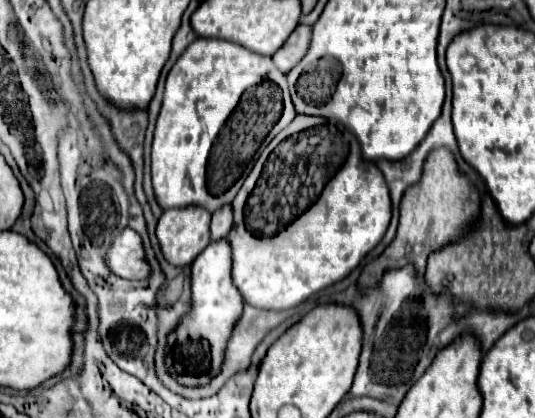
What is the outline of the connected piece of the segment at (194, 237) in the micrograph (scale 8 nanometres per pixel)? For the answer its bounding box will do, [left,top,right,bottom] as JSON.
[156,209,210,265]

